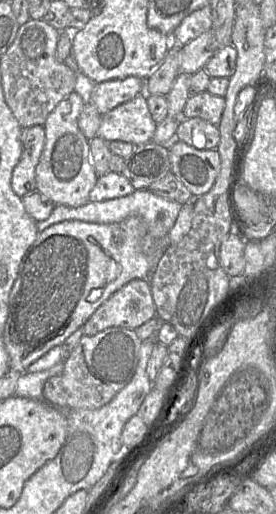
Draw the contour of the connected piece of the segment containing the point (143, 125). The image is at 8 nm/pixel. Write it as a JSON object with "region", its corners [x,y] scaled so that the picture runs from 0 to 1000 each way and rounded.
{"region":[[[522,177],[377,222],[351,265],[388,276],[446,274],[511,282],[551,274],[565,245]]]}

